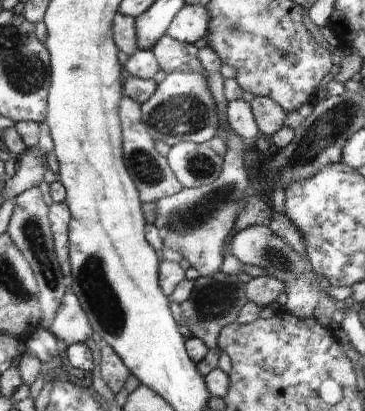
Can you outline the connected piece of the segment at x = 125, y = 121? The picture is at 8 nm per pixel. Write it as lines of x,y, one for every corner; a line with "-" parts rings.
125,96
120,105
121,137
123,140
124,166
136,185
144,206
156,203
162,198
179,193
183,187
166,159
154,149
154,141
148,134
140,115
140,103

